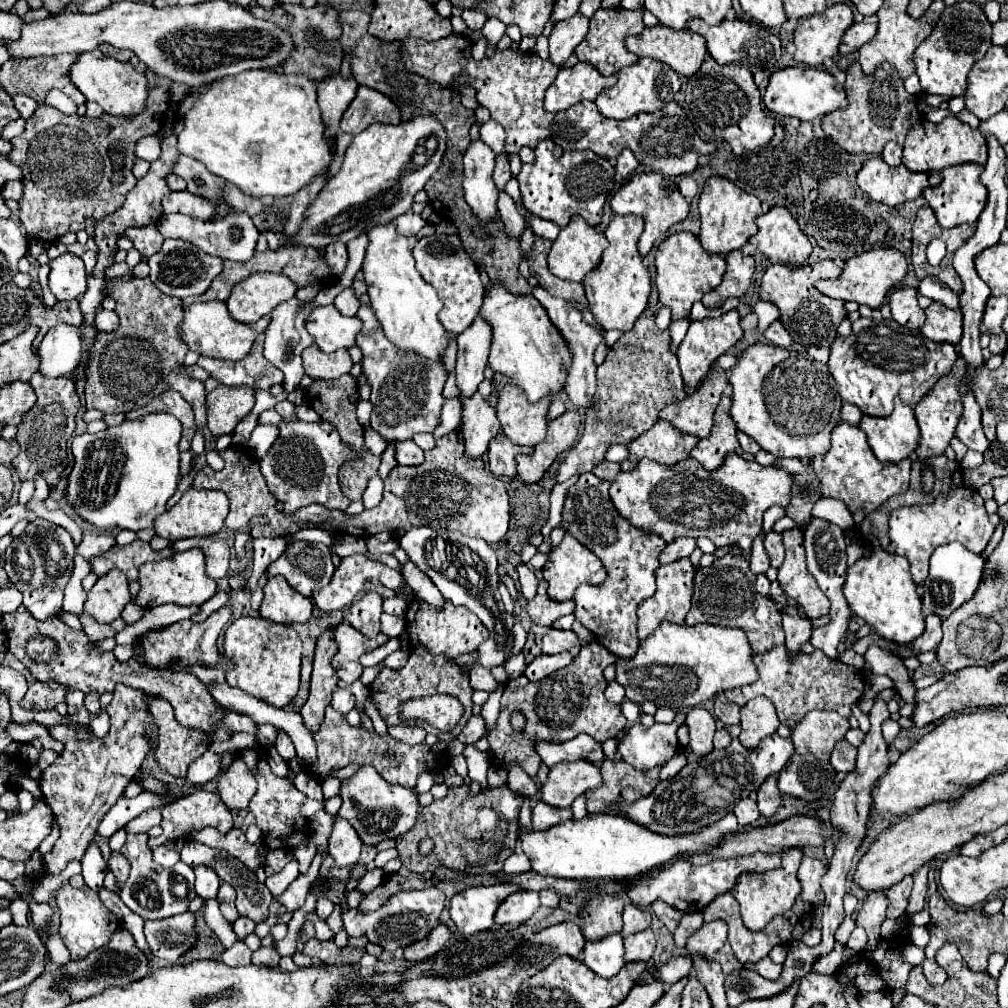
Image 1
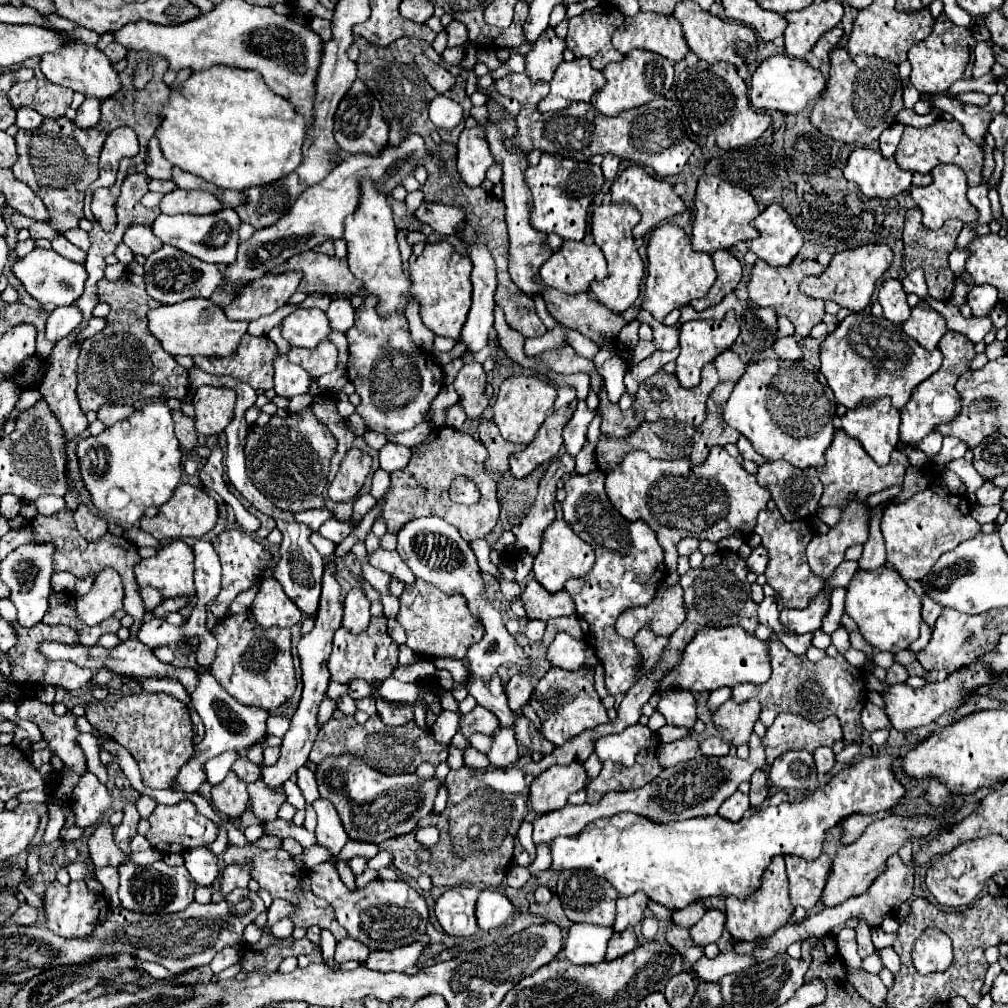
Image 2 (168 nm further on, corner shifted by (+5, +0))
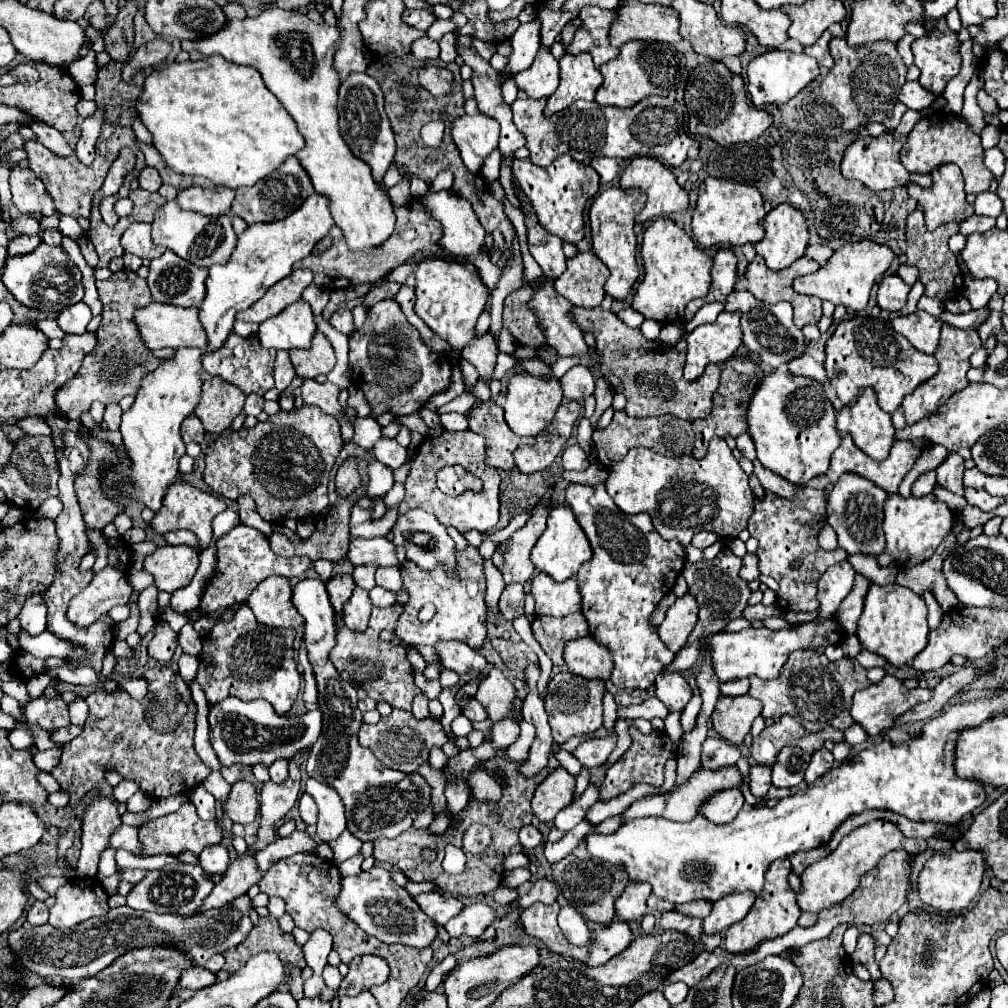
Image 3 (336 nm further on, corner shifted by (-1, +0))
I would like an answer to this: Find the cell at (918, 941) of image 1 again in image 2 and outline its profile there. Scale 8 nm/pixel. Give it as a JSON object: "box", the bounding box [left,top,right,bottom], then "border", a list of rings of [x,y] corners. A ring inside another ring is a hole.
{"box":[872,928,896,948],"border":[[[874,928],[872,930],[872,940],[874,940],[876,948],[890,948],[892,942],[896,942],[896,932],[894,934],[886,934],[882,928]]]}

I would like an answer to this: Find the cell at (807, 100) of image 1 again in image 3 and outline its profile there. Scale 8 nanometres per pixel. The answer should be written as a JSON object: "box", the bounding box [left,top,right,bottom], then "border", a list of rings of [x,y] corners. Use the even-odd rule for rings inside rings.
{"box":[746,50,820,108],"border":[[[768,50],[760,56],[756,56],[748,64],[748,84],[746,90],[750,94],[750,100],[756,108],[762,108],[766,104],[784,104],[792,96],[796,96],[808,82],[812,82],[818,76],[820,68],[814,58],[810,58],[804,52],[792,52],[792,50]]]}

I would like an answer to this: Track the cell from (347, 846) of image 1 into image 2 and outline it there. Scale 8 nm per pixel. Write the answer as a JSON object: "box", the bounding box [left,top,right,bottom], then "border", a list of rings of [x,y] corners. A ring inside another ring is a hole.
{"box":[312,798,348,854],"border":[[[322,798],[312,802],[312,808],[318,814],[318,826],[316,826],[318,844],[328,848],[332,854],[340,854],[344,844],[348,842],[348,834],[344,834],[344,826],[340,822],[340,816],[336,814],[336,808]]]}

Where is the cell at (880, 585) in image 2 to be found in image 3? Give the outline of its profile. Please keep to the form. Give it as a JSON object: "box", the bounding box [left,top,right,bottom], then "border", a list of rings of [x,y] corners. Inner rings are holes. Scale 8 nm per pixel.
{"box":[856,584,928,668],"border":[[[872,584],[864,600],[864,610],[858,620],[856,636],[862,648],[882,656],[888,664],[900,668],[910,664],[916,654],[920,654],[928,644],[928,624],[926,624],[926,604],[910,588],[892,584],[886,588]]]}

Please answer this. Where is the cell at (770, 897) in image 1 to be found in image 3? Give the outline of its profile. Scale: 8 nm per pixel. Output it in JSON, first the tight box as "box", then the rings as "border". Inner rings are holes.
{"box":[724,858,800,954],"border":[[[788,858],[776,860],[776,862],[770,864],[770,870],[766,872],[764,890],[762,890],[762,894],[756,896],[756,902],[754,902],[752,910],[746,914],[744,920],[732,924],[726,930],[724,948],[730,954],[746,954],[746,952],[754,950],[758,944],[762,944],[764,940],[774,940],[780,934],[786,934],[786,932],[790,932],[796,926],[796,922],[800,918],[800,908],[798,908],[796,898],[794,898],[796,894],[794,894],[794,890],[788,884],[790,870],[792,868],[790,868],[790,860]]]}

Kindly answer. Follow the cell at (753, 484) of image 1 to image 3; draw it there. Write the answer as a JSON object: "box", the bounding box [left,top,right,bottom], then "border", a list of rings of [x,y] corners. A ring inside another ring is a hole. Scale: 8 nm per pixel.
{"box":[606,438,754,546],"border":[[[712,438],[706,456],[700,460],[694,456],[666,458],[650,448],[632,448],[610,468],[606,492],[626,514],[648,512],[660,536],[668,540],[676,538],[682,546],[688,546],[692,536],[702,530],[716,532],[724,540],[736,538],[746,530],[748,518],[754,512],[754,494],[748,486],[748,474],[744,474],[722,438]]]}

